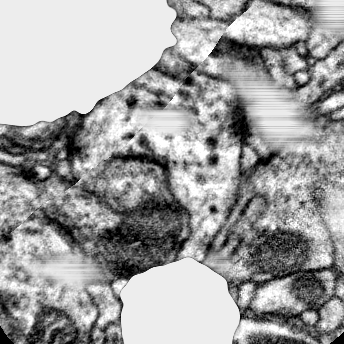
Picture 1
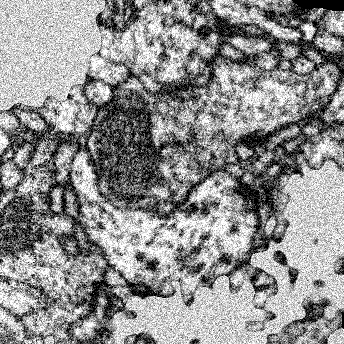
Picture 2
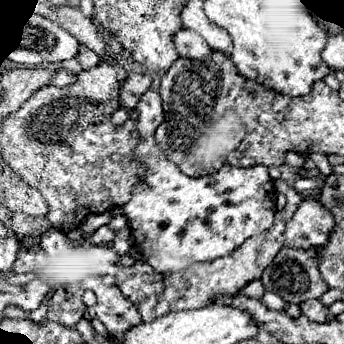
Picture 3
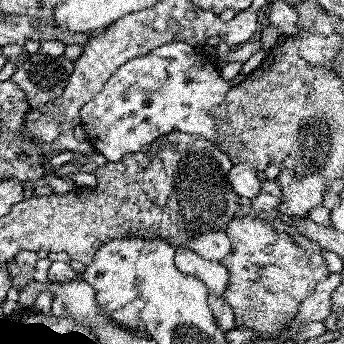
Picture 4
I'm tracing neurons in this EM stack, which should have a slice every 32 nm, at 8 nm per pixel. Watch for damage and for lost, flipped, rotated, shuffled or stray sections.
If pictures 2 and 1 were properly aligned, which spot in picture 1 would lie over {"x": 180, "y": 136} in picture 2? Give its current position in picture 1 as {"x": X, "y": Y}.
{"x": 96, "y": 202}

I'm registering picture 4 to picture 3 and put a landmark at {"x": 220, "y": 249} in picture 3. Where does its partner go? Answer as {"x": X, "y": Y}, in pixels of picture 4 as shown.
{"x": 123, "y": 72}

